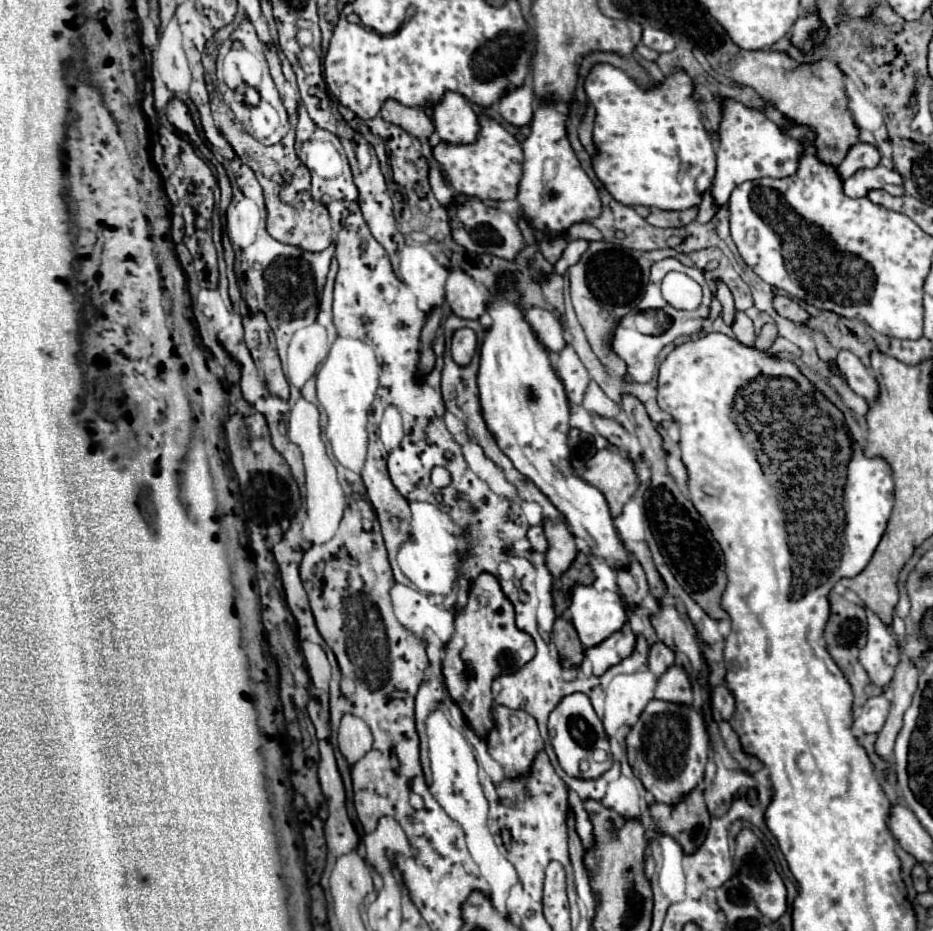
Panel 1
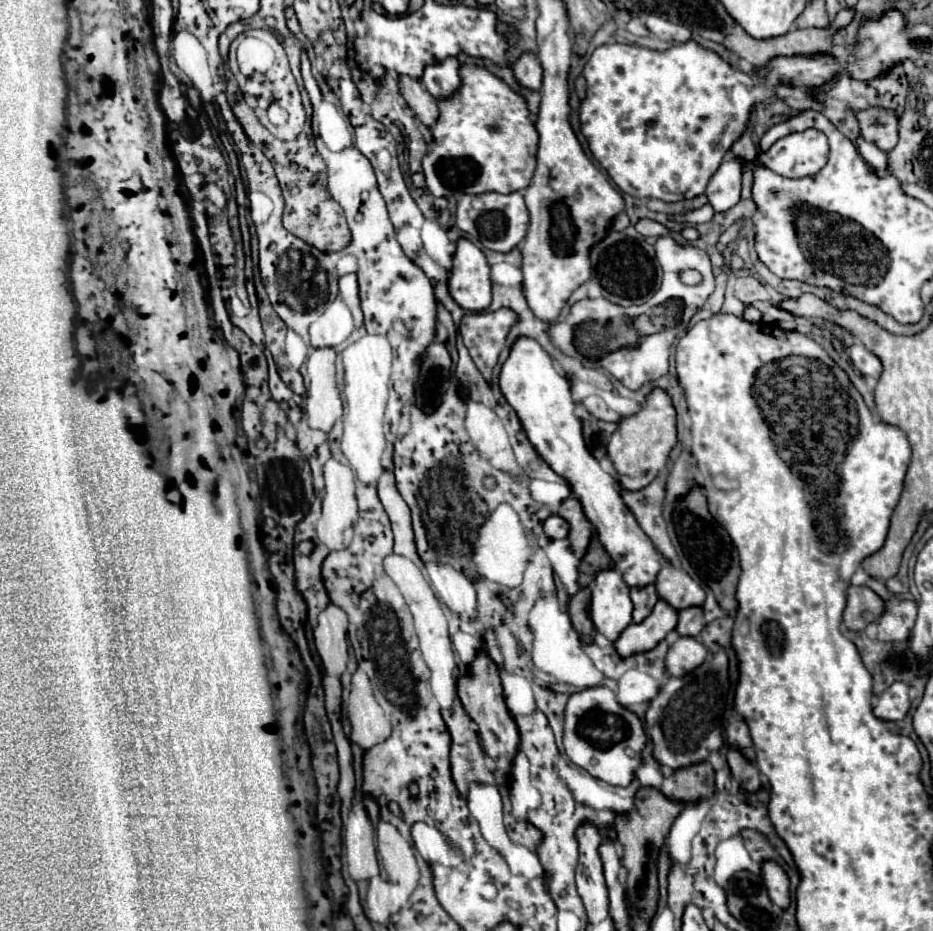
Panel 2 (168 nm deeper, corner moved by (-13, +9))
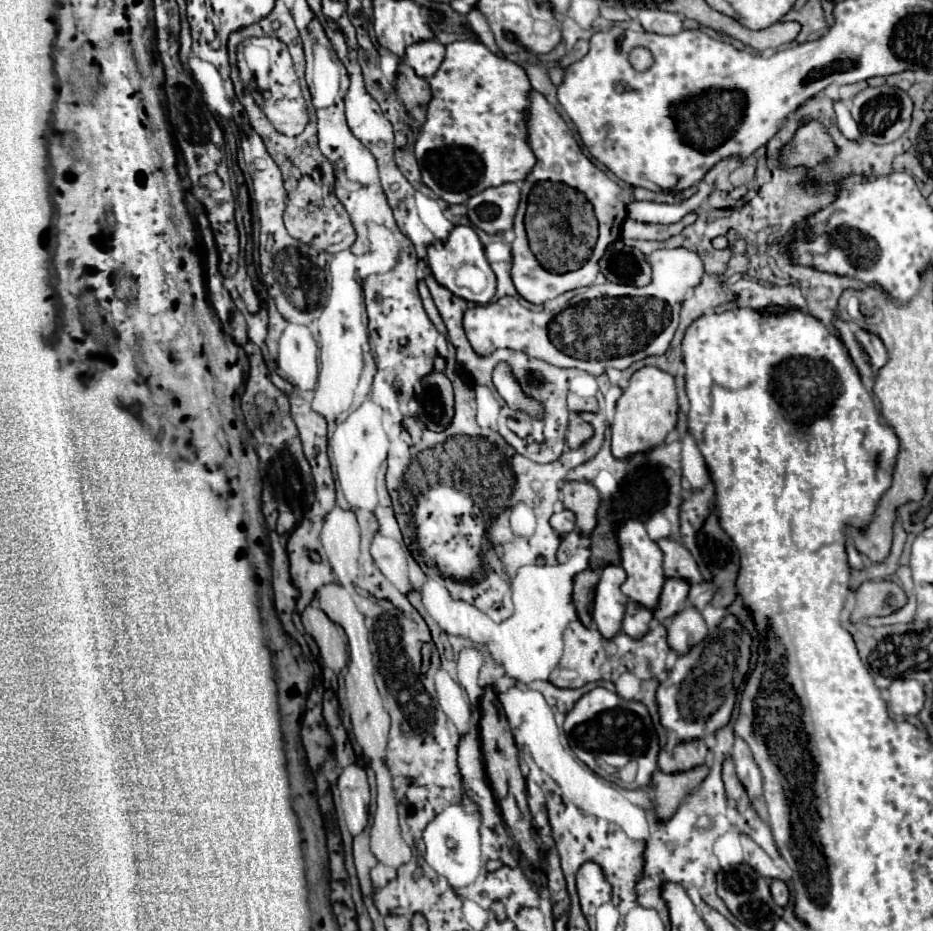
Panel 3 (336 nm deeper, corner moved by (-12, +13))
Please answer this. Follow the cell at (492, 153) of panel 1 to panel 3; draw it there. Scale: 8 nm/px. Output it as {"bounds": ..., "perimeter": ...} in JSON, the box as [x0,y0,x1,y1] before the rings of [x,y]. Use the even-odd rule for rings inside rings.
{"bounds":[414,41,536,203],"perimeter":[[[454,41],[446,45],[446,55],[438,71],[430,77],[432,101],[428,105],[428,117],[422,125],[414,153],[420,165],[422,181],[444,201],[450,203],[450,193],[476,195],[488,187],[496,187],[510,181],[524,181],[536,163],[534,153],[526,143],[524,111],[528,109],[530,81],[526,71],[502,57],[496,57],[480,41]]]}

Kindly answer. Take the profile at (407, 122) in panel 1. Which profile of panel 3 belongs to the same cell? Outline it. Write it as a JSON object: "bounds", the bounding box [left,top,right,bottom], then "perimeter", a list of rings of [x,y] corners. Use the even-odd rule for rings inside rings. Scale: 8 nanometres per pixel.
{"bounds":[396,63,430,123],"perimeter":[[[406,63],[398,65],[398,79],[396,79],[396,95],[406,107],[408,115],[418,119],[420,123],[426,121],[426,105],[430,103],[430,85],[424,77],[418,77],[414,69]]]}

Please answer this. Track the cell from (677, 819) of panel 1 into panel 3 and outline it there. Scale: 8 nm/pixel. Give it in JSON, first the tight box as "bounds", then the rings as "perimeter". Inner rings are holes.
{"bounds":[658,739,708,773],"perimeter":[[[702,739],[694,741],[680,741],[672,751],[662,749],[658,757],[658,765],[664,773],[678,773],[678,771],[688,771],[696,765],[702,765],[706,761],[708,747]]]}

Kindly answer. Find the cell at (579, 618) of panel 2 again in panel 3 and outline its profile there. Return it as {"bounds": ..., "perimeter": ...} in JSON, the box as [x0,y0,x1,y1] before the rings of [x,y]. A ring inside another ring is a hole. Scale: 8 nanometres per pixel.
{"bounds":[572,569,598,627],"perimeter":[[[586,569],[580,571],[574,577],[574,593],[572,593],[572,601],[576,607],[576,613],[580,617],[580,621],[590,627],[592,625],[592,603],[594,603],[594,589],[598,583],[598,571],[594,569]]]}

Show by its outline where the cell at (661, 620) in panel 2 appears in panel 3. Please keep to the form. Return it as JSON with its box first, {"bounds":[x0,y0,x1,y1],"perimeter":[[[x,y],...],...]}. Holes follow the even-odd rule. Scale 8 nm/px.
{"bounds":[654,577,690,621],"perimeter":[[[674,577],[666,579],[664,589],[662,589],[662,597],[660,597],[660,607],[656,609],[654,617],[658,621],[662,621],[662,619],[672,617],[674,613],[682,611],[686,607],[686,601],[688,601],[688,589],[690,589],[688,581],[674,579]]]}

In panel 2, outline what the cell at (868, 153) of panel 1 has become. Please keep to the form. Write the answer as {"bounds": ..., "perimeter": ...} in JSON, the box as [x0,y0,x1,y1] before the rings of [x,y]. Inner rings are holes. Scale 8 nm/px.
{"bounds":[859,109,897,151],"perimeter":[[[865,109],[859,115],[861,137],[867,143],[875,143],[883,151],[891,151],[897,145],[897,117],[885,109]]]}

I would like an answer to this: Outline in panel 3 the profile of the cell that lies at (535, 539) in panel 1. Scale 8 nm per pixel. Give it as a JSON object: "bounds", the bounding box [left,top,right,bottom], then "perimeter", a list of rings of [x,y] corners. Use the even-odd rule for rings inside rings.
{"bounds":[550,509,576,535],"perimeter":[[[564,509],[564,511],[552,515],[550,525],[552,525],[560,535],[566,535],[566,533],[574,531],[574,527],[576,527],[576,517],[574,517],[574,513],[570,513],[568,509]]]}

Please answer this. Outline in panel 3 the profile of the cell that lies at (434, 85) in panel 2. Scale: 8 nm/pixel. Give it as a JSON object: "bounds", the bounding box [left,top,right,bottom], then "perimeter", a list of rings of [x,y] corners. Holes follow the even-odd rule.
{"bounds":[402,39,444,79],"perimeter":[[[428,39],[406,47],[402,61],[408,63],[420,77],[430,79],[436,73],[438,65],[442,63],[442,57],[444,57],[444,45],[434,39]]]}

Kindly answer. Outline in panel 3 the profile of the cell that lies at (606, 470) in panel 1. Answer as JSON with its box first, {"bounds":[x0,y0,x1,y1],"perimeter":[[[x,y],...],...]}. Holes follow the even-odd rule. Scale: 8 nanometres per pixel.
{"bounds":[612,365,678,459],"perimeter":[[[654,365],[638,369],[630,377],[630,385],[622,391],[612,419],[612,453],[618,459],[628,459],[638,451],[648,451],[666,441],[678,421],[678,399],[674,377]]]}

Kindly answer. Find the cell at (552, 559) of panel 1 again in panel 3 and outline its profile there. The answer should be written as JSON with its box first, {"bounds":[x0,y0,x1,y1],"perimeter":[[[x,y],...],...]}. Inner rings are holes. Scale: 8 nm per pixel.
{"bounds":[562,481,600,535],"perimeter":[[[566,481],[562,487],[562,503],[576,513],[576,525],[584,535],[596,527],[596,511],[600,505],[600,491],[590,481]]]}

